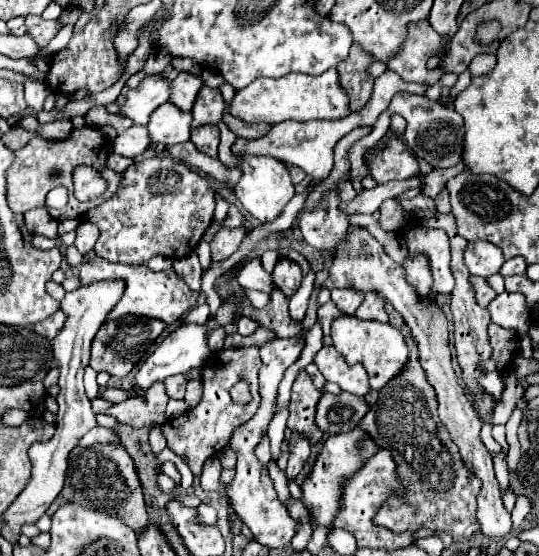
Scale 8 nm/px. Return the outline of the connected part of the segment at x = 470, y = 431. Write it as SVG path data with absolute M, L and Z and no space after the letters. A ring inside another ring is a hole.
M353 226L353 228L347 230L347 236L337 244L337 250L333 252L333 260L331 260L331 264L329 264L329 278L327 278L327 282L323 284L323 288L351 288L351 286L355 288L355 286L359 286L359 290L363 290L363 292L369 292L369 290L371 290L371 292L379 292L379 294L385 296L385 298L393 304L393 308L403 316L405 324L411 328L411 334L413 334L413 338L415 338L415 342L417 342L419 360L421 360L421 366L423 366L423 370L425 370L425 374L427 374L427 382L429 382L429 384L435 388L435 392L437 392L437 400L439 400L439 418L441 418L441 422L445 424L445 428L449 430L453 442L459 446L461 458L465 460L467 468L469 468L473 474L477 474L477 478L481 478L481 482L483 482L481 492L479 492L479 496L477 496L477 520L479 520L479 524L481 524L481 532L483 532L485 536L491 536L491 538L497 538L497 540L499 540L499 538L507 536L509 530L511 530L511 512L507 512L507 510L503 508L503 502L501 502L501 496L499 496L499 484L497 484L495 472L493 472L493 460L491 460L491 456L487 454L485 446L483 446L481 440L479 440L481 420L479 420L477 414L473 412L473 408L471 408L469 400L465 398L463 388L459 386L459 382L457 382L457 378L455 378L455 372L453 372L453 368L451 368L451 354L453 354L453 352L451 352L451 344L449 344L451 324L449 324L449 320L445 318L443 310L441 310L433 300L421 298L421 296L413 290L413 286L411 286L409 282L405 282L405 280L407 280L407 278L405 278L405 270L403 270L399 264L395 264L395 262L385 254L383 246L381 246L365 228Z

